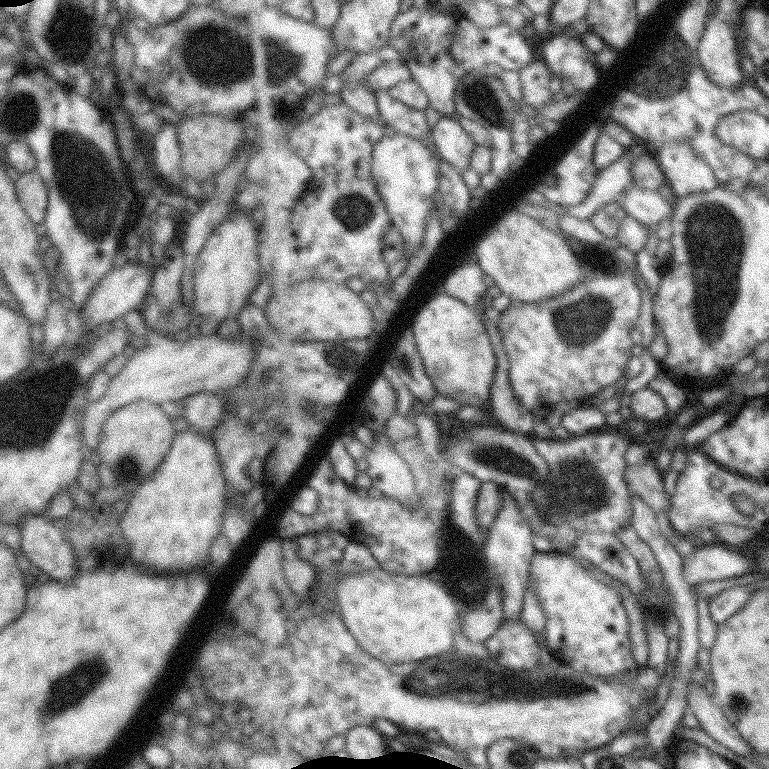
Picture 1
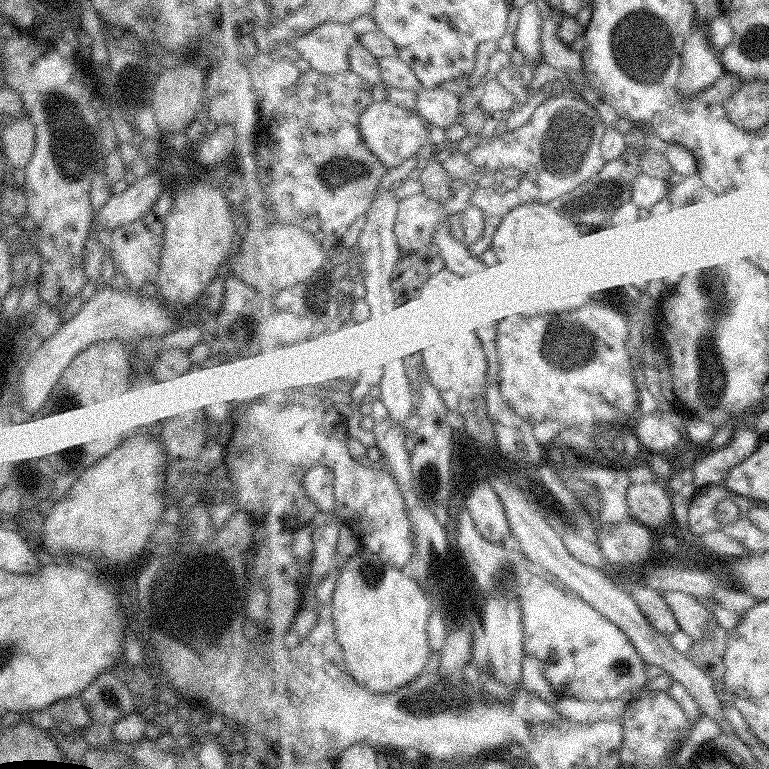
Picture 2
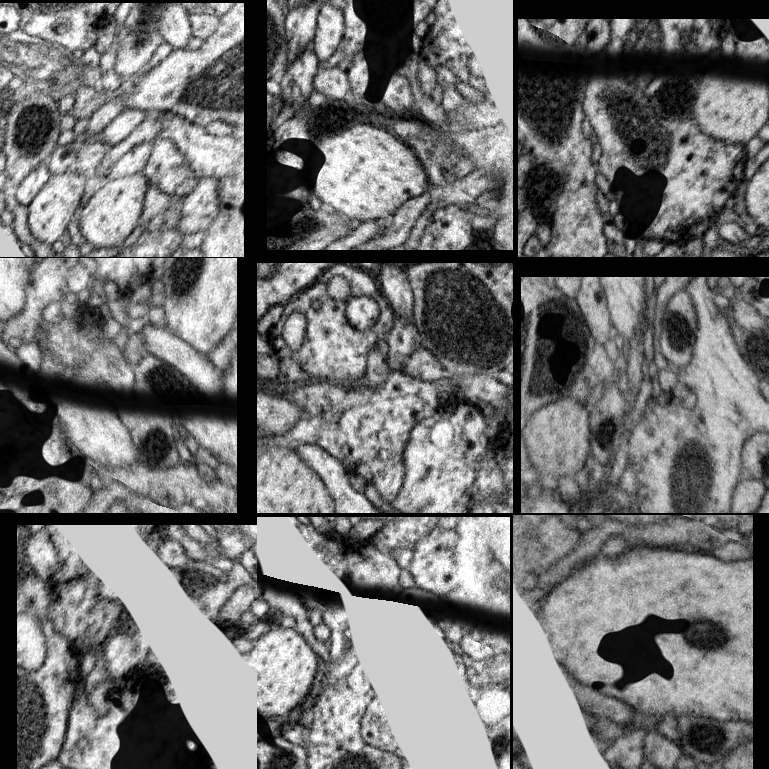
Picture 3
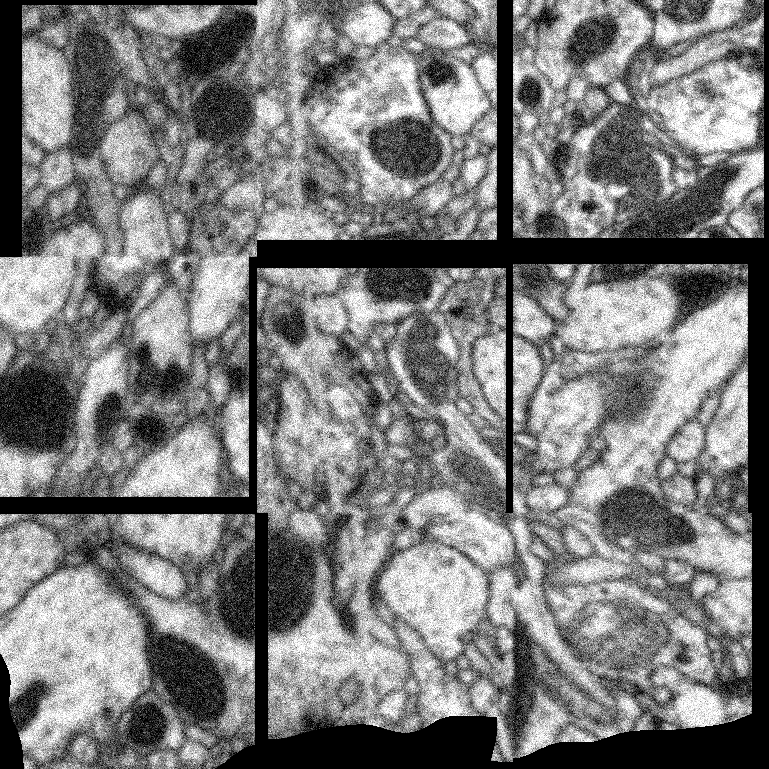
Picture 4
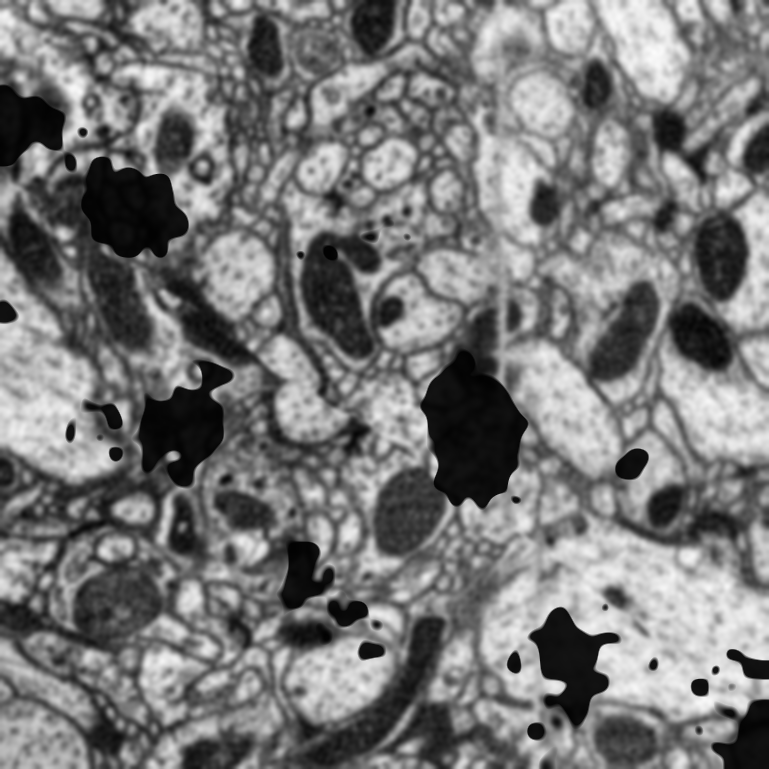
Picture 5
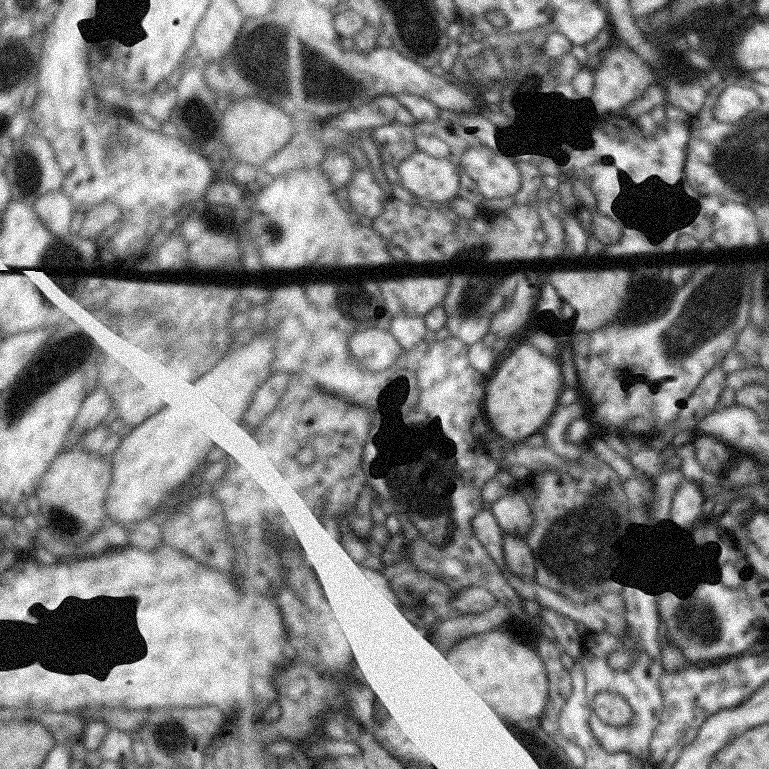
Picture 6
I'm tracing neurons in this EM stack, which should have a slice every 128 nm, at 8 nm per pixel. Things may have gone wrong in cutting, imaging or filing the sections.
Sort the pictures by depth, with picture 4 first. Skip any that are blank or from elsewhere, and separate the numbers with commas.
4, 2, 1, 3, 6, 5

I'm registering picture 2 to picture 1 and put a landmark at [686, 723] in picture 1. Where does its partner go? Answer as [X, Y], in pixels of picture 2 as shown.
[702, 734]

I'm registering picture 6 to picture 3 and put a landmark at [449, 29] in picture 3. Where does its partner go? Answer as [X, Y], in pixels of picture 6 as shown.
[348, 493]

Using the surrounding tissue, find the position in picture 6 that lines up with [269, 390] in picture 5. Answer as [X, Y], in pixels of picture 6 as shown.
[573, 375]

